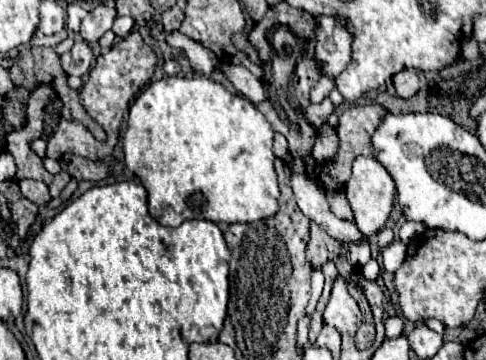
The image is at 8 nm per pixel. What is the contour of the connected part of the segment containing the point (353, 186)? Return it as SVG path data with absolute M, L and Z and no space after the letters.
M358 156L354 160L352 176L344 186L344 192L346 192L346 198L350 202L350 208L354 212L354 222L360 228L360 232L366 234L366 236L378 234L384 228L384 224L386 224L386 220L388 220L390 212L392 212L394 194L396 194L394 180L386 172L386 168L374 156L368 156L368 158L366 156Z

